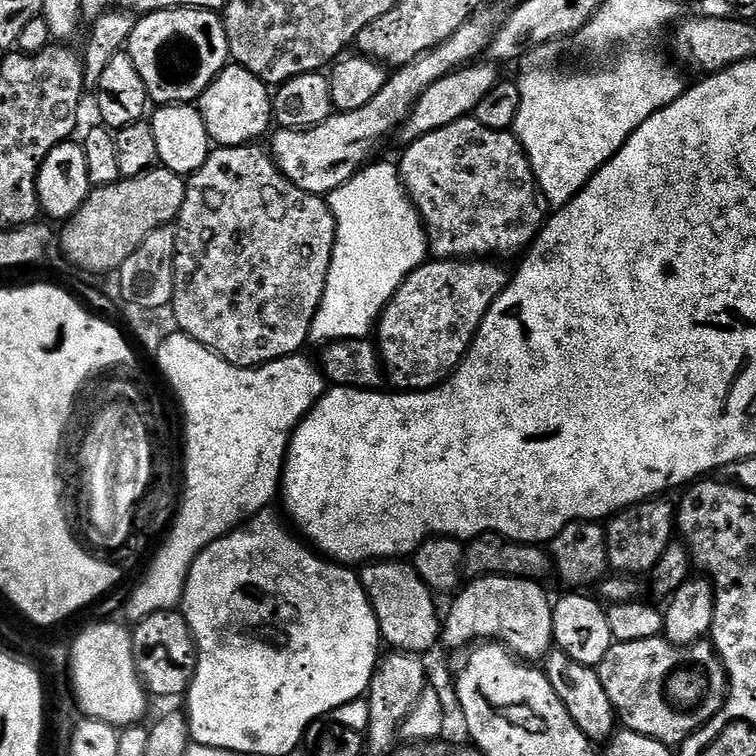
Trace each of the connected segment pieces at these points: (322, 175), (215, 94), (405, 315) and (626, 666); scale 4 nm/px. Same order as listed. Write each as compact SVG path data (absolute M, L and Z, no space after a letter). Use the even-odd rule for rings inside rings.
M484 15L473 16L457 32L450 34L446 42L422 54L414 62L399 65L384 83L382 90L378 90L377 96L366 102L366 106L349 112L336 112L329 120L313 128L280 128L273 131L270 155L282 174L294 182L294 186L315 196L327 197L328 193L345 184L369 163L368 155L375 150L376 143L386 139L392 131L393 135L403 125L418 98L431 84L487 53L488 43L494 35L494 23Z
M235 62L229 63L228 67L223 68L214 78L212 85L200 95L198 101L209 141L221 148L233 148L239 144L259 141L259 136L264 131L267 133L274 124L272 98L269 85L250 74L250 70Z
M461 258L458 260L429 259L402 282L402 286L384 307L374 329L374 343L380 354L383 375L393 389L401 392L424 392L444 383L455 372L480 328L484 315L498 294L508 285L509 273L499 268L499 263L488 258Z
M663 635L642 642L613 643L598 666L602 686L614 706L619 723L629 732L679 746L724 705L728 675L711 643L674 646Z

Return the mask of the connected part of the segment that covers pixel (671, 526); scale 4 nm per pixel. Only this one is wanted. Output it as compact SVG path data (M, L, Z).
M653 498L623 508L606 524L609 569L616 574L651 573L654 562L662 558L662 550L666 550L668 544L673 543L676 527L676 508L668 498Z

